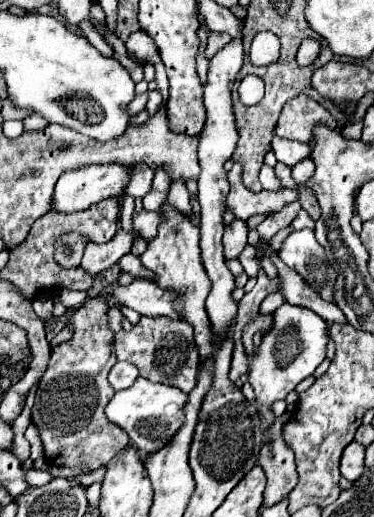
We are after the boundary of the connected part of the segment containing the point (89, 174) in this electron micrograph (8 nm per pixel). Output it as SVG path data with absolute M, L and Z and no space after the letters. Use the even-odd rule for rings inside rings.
M111 163L111 165L85 165L79 169L65 171L55 189L55 211L83 211L89 209L93 203L99 203L109 197L119 197L125 193L125 187L129 185L133 173L133 165L121 165L121 163Z

